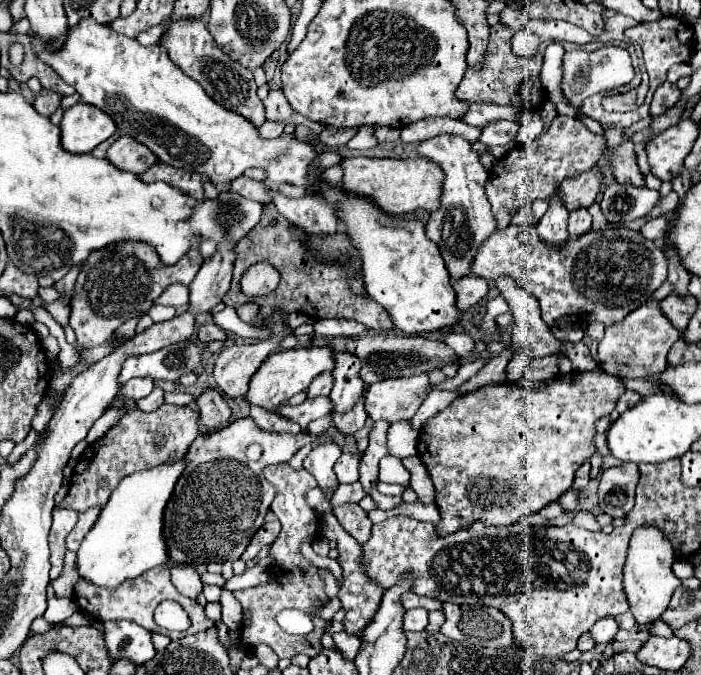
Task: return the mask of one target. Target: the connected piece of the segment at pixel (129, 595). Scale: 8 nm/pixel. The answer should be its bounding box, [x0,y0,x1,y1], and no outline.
[75,565,213,633]

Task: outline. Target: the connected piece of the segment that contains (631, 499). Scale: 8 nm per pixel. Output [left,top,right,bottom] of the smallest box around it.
[599,463,639,517]

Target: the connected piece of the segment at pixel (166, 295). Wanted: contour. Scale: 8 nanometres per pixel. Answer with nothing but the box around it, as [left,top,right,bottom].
[153,283,189,307]

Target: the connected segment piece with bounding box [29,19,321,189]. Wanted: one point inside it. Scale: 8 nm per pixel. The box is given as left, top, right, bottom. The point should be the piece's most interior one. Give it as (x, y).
(140, 88)

